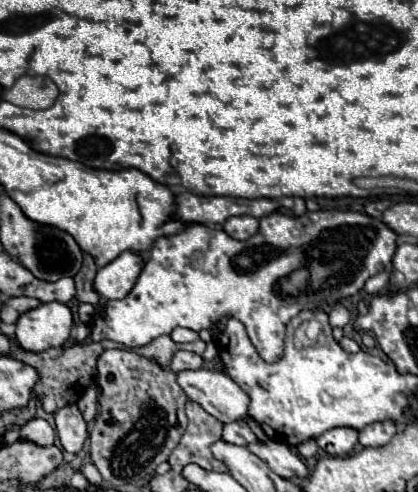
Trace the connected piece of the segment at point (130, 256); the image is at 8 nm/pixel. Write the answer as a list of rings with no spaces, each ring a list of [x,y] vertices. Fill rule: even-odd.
[[[123,252],[117,256],[113,262],[97,270],[93,290],[103,298],[103,300],[113,300],[113,298],[125,298],[133,284],[137,282],[137,276],[143,268],[143,258],[137,256],[135,252]]]

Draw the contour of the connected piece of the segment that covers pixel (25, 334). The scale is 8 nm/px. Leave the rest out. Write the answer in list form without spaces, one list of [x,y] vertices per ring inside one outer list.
[[[61,302],[41,304],[17,320],[15,338],[23,350],[43,352],[63,346],[73,328],[73,314]]]

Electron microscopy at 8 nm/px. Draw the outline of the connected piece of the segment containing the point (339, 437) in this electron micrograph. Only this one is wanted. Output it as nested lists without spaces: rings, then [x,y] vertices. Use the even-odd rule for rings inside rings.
[[[337,428],[321,434],[317,444],[329,456],[347,456],[357,446],[357,432],[349,428]]]

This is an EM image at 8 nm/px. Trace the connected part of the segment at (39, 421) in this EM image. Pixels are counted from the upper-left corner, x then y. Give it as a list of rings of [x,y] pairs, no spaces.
[[[33,418],[21,428],[21,436],[29,438],[31,442],[37,442],[39,446],[49,446],[55,444],[55,428],[43,420],[43,418]]]

